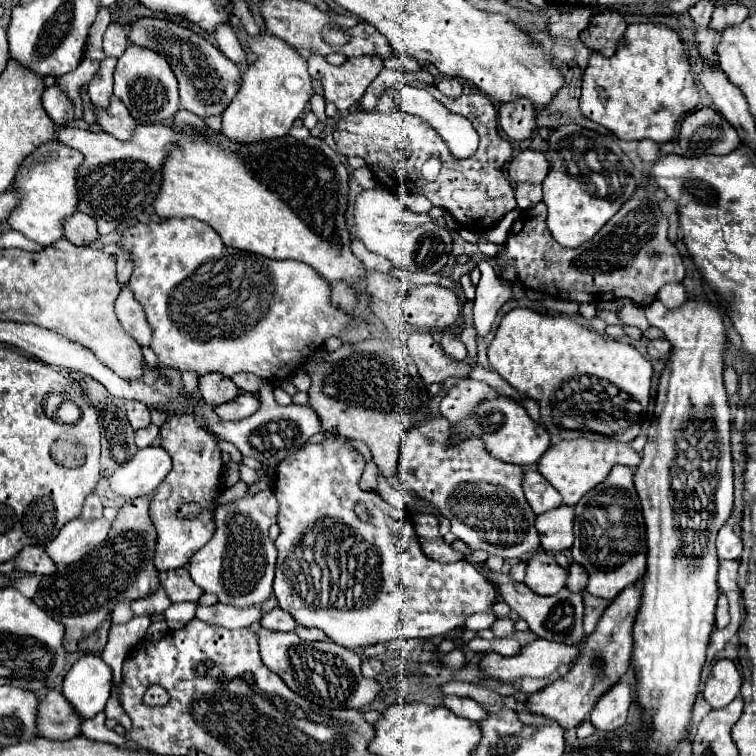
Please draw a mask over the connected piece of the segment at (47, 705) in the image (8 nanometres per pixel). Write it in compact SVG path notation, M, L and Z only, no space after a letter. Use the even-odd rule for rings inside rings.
M49 691L47 697L41 699L39 707L39 733L47 739L73 739L81 733L83 719L71 707L71 703L57 691Z

